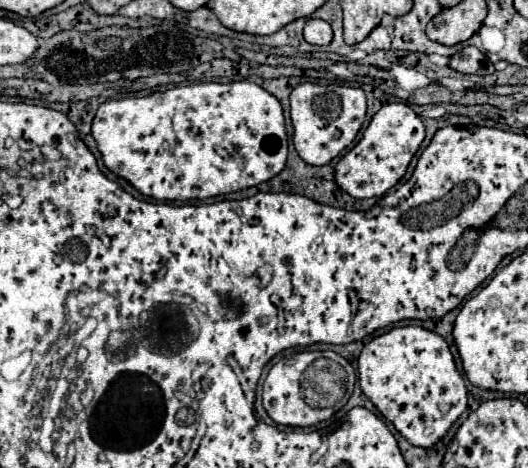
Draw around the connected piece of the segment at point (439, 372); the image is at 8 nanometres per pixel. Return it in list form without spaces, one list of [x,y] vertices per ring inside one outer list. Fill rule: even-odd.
[[[397,326],[389,332],[373,338],[359,354],[359,386],[363,394],[377,406],[377,410],[393,422],[393,426],[413,444],[421,448],[431,448],[437,444],[451,424],[467,408],[467,388],[465,380],[455,366],[449,344],[443,336],[423,328],[423,326]]]

